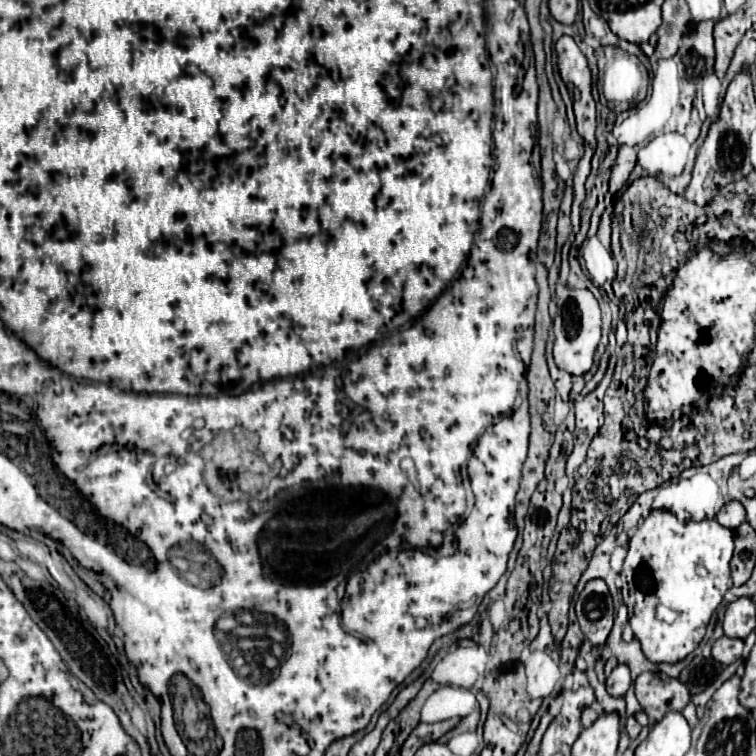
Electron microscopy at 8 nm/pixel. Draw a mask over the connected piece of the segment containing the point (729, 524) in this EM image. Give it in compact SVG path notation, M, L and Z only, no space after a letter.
M736 500L726 504L716 516L716 522L728 530L736 530L744 520L746 520L746 512L744 512L742 504L738 504Z

